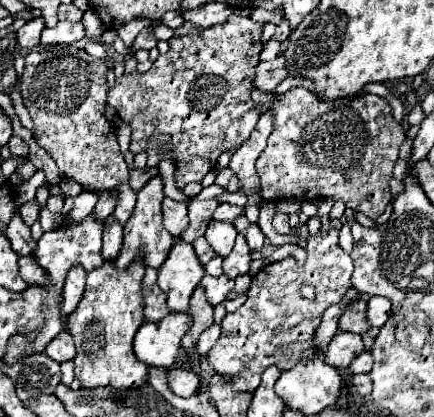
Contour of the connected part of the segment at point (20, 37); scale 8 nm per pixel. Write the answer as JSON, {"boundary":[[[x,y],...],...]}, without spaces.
{"boundary":[[[33,18],[33,20],[29,20],[23,28],[17,30],[17,46],[23,48],[23,50],[29,50],[29,48],[37,46],[43,28],[45,28],[45,24],[43,24],[41,18]]]}

